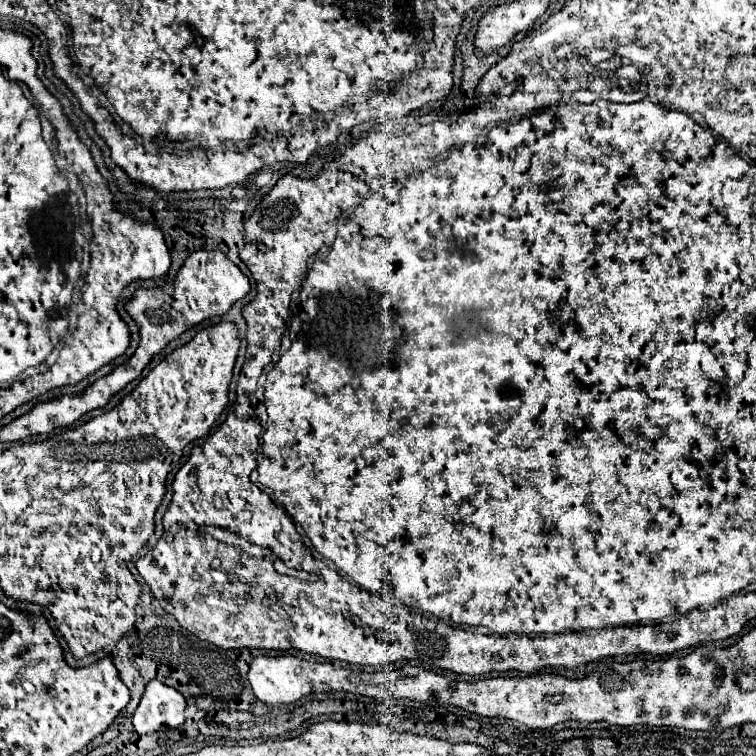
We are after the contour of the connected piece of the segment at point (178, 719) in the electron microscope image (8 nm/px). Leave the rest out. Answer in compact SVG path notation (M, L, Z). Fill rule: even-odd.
M150 681L142 695L142 701L132 717L136 733L154 733L180 729L186 715L186 699L180 691L162 685L160 681Z

